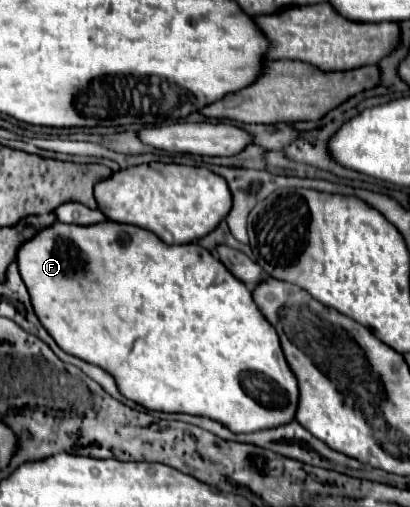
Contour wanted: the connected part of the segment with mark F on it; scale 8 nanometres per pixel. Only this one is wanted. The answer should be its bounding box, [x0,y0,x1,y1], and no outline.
[16,221,298,433]

